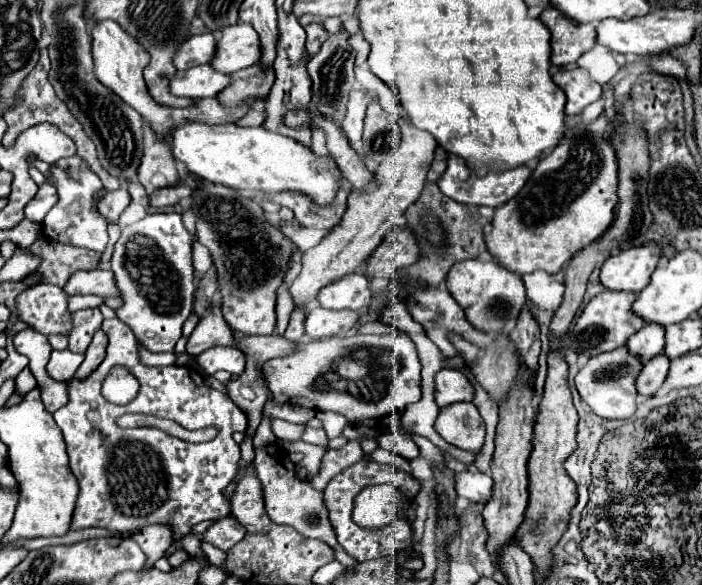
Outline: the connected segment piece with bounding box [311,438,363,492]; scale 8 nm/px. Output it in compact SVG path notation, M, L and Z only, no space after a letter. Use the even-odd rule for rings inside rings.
M355 438L355 440L349 440L347 446L339 448L339 450L329 450L323 460L321 460L321 470L319 474L313 477L311 484L315 490L323 492L329 484L329 480L337 474L341 474L345 468L349 468L351 464L359 462L363 456L363 450L361 450L361 440Z

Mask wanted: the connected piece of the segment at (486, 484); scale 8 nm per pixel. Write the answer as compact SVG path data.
M463 470L455 474L455 490L459 496L465 496L473 502L481 502L481 500L489 500L491 496L491 486L493 480L489 474L483 472L471 472L471 470Z

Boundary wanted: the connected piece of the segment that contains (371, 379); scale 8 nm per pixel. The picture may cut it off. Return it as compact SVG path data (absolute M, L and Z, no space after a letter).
M395 330L387 336L349 336L349 338L329 338L301 342L293 356L273 358L263 364L265 378L277 402L289 402L313 410L333 410L343 414L351 424L365 424L371 418L381 418L391 412L403 412L407 404L421 398L421 360L417 356L417 346L407 332Z

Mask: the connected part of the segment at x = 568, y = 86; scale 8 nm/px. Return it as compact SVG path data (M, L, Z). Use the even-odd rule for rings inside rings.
M561 68L553 82L565 92L567 96L567 114L581 114L589 104L601 98L601 86L591 78L591 74L583 68Z

